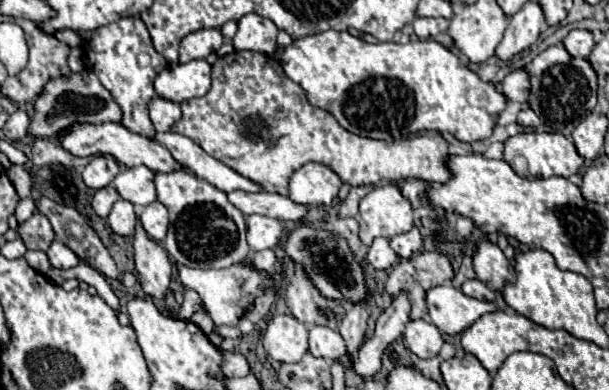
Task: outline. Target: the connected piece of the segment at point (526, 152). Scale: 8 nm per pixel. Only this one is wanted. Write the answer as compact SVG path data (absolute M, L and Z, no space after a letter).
M527 132L527 134L517 134L513 138L509 138L505 142L505 154L503 160L507 164L511 164L511 168L519 174L519 158L525 164L525 174L527 176L539 176L539 178L549 178L549 176L561 176L561 178L569 178L573 174L579 174L585 160L579 156L579 152L575 150L575 144L565 138L563 134L557 132Z

